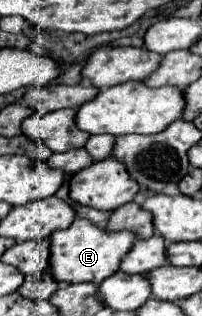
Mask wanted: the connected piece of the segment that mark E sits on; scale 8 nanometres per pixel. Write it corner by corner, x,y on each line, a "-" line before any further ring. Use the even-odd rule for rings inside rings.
76,219
68,229
54,231
50,235
50,273
54,273
58,283
100,283
118,271
120,259
128,253
136,235
130,231
108,233
94,227
88,219

